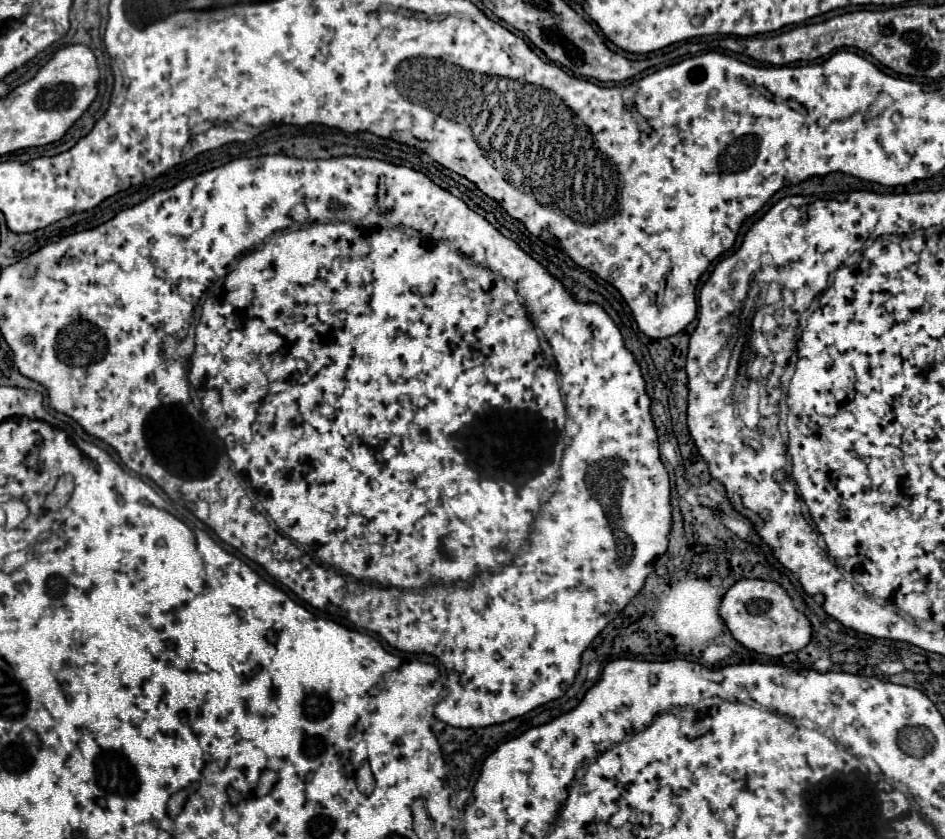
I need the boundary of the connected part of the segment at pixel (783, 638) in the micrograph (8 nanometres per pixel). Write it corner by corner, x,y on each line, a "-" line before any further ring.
739,580
735,582
723,596
719,616
729,628
731,636
757,654
765,656
781,656
787,652
797,652
805,648
811,640
811,624
809,620
795,610
787,592
767,580

